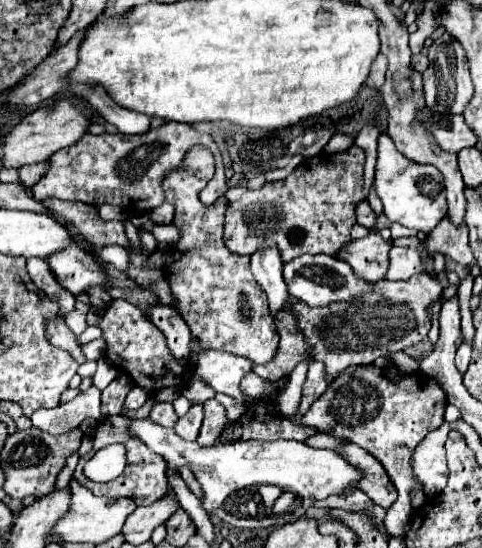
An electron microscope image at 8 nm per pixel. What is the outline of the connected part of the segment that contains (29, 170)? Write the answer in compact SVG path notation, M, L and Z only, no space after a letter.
M33 163L33 165L25 165L19 169L19 183L23 187L33 187L45 173L45 169L49 167L49 163Z

